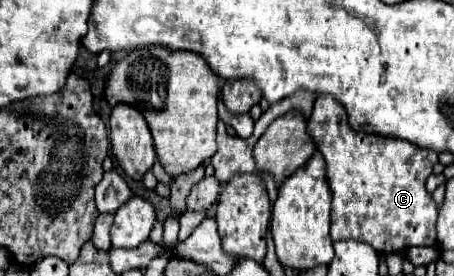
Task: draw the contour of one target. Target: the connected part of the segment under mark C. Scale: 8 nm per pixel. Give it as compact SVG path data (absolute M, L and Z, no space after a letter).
M328 94L318 96L308 120L308 132L312 138L316 138L318 150L326 162L326 180L332 192L332 240L362 240L378 252L386 254L410 246L436 246L434 218L438 216L438 206L426 192L426 178L432 174L432 166L438 160L434 150L414 146L412 142L400 138L382 138L378 134L354 132L348 124L344 106Z

